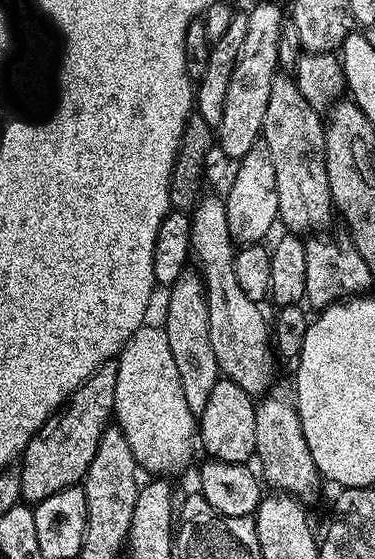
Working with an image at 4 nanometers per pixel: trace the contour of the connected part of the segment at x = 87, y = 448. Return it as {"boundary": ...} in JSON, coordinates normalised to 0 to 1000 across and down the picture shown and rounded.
{"boundary":[[[285,644],[240,676],[195,705],[160,732],[96,771],[96,782],[69,798],[48,843],[59,855],[59,889],[77,903],[107,902],[123,891],[155,884],[171,873],[200,873],[221,860],[240,841],[240,826],[251,826],[251,812],[261,812],[261,791],[272,791],[272,776],[291,764],[304,744],[304,691],[315,691],[315,655],[309,644]]]}

